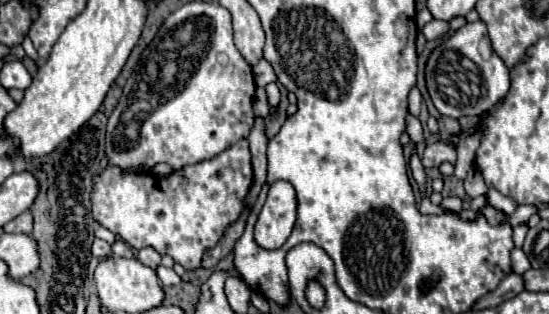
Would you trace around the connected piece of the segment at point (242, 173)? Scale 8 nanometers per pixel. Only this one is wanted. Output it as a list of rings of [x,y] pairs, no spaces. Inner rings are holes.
[[[241,138],[219,156],[173,170],[169,176],[151,172],[135,174],[119,166],[107,166],[101,174],[93,176],[91,212],[97,224],[121,236],[133,250],[151,246],[193,272],[201,268],[203,254],[241,218],[251,184],[253,164],[249,140]]]

